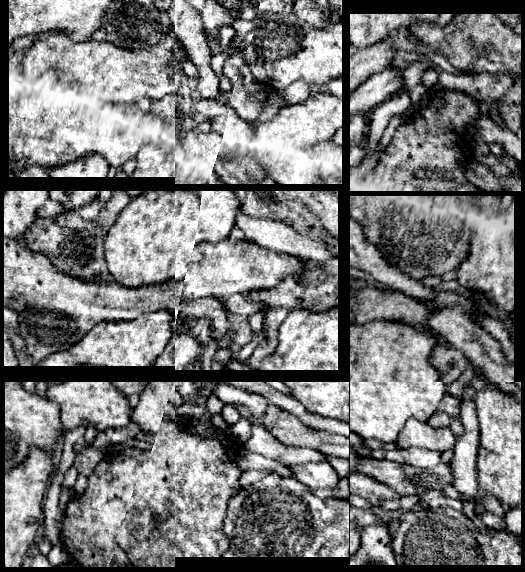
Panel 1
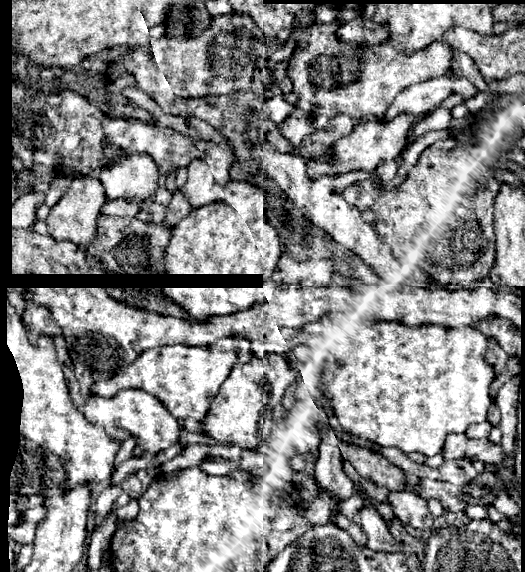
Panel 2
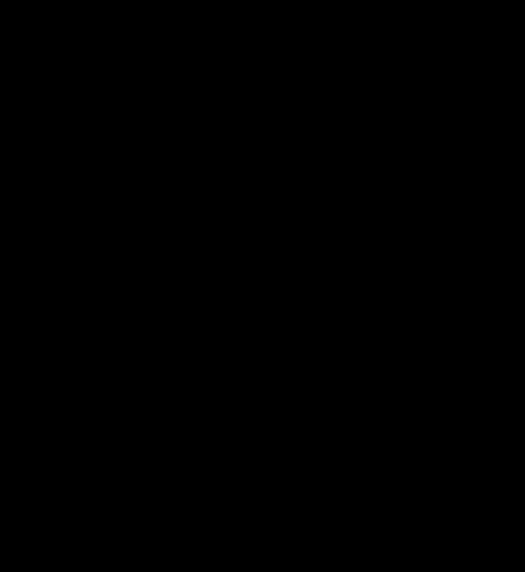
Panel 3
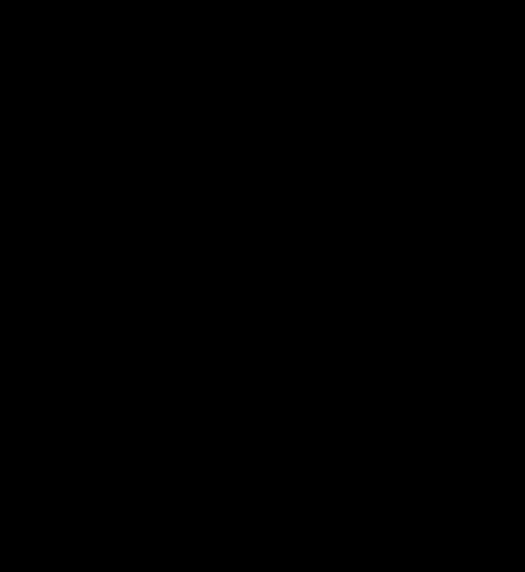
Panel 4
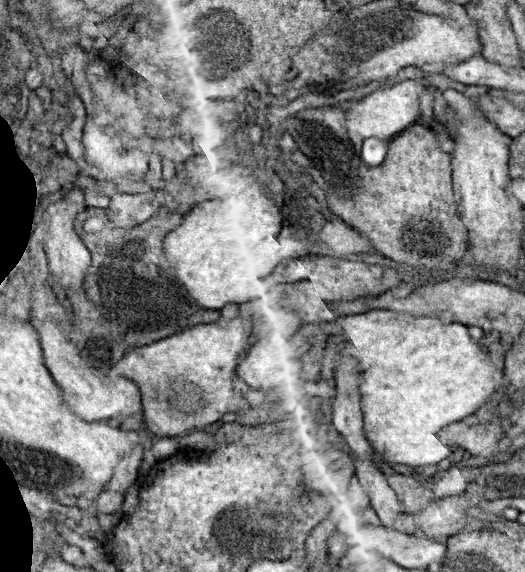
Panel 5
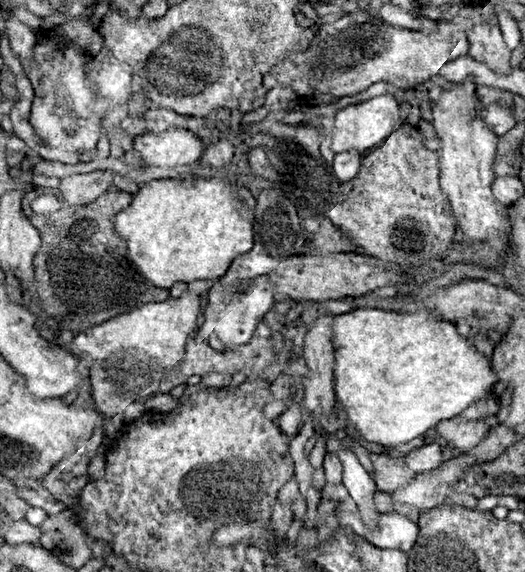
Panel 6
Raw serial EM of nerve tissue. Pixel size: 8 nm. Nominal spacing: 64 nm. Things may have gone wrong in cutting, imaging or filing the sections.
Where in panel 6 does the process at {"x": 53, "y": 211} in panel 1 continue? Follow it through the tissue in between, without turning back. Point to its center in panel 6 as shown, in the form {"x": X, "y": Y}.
{"x": 79, "y": 189}

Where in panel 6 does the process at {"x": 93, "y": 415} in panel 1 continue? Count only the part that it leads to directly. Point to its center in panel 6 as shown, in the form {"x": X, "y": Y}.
{"x": 50, "y": 371}

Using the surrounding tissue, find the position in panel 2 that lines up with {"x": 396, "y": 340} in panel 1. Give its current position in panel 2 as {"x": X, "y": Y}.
{"x": 439, "y": 341}

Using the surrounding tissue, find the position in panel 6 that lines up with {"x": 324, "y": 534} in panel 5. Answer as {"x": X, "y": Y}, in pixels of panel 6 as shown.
{"x": 289, "y": 497}

